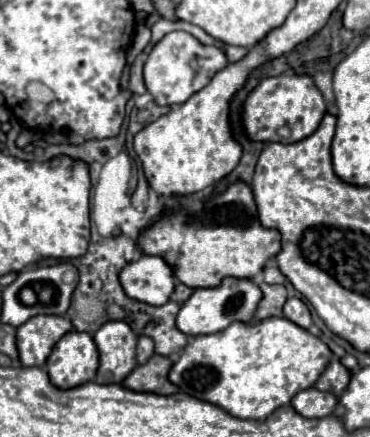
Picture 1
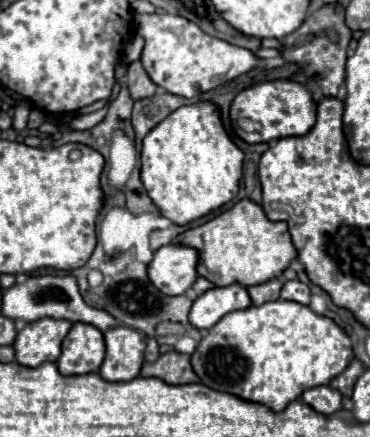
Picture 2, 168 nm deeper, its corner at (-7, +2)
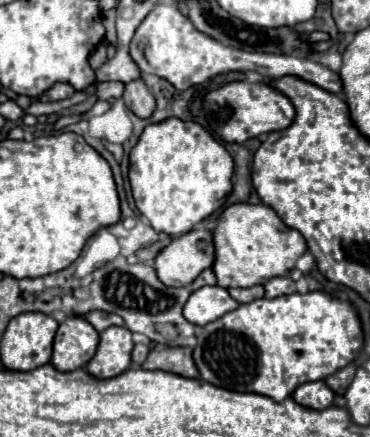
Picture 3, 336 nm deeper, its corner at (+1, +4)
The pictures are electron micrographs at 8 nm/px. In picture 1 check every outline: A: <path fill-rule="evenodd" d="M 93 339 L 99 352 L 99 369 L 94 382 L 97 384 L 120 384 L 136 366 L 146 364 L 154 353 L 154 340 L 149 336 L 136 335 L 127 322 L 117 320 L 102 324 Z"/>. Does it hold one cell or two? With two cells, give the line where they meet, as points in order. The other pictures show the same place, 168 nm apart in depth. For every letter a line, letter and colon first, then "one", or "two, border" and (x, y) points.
A: two, border (138, 335), (135, 346), (135, 358), (138, 364)

